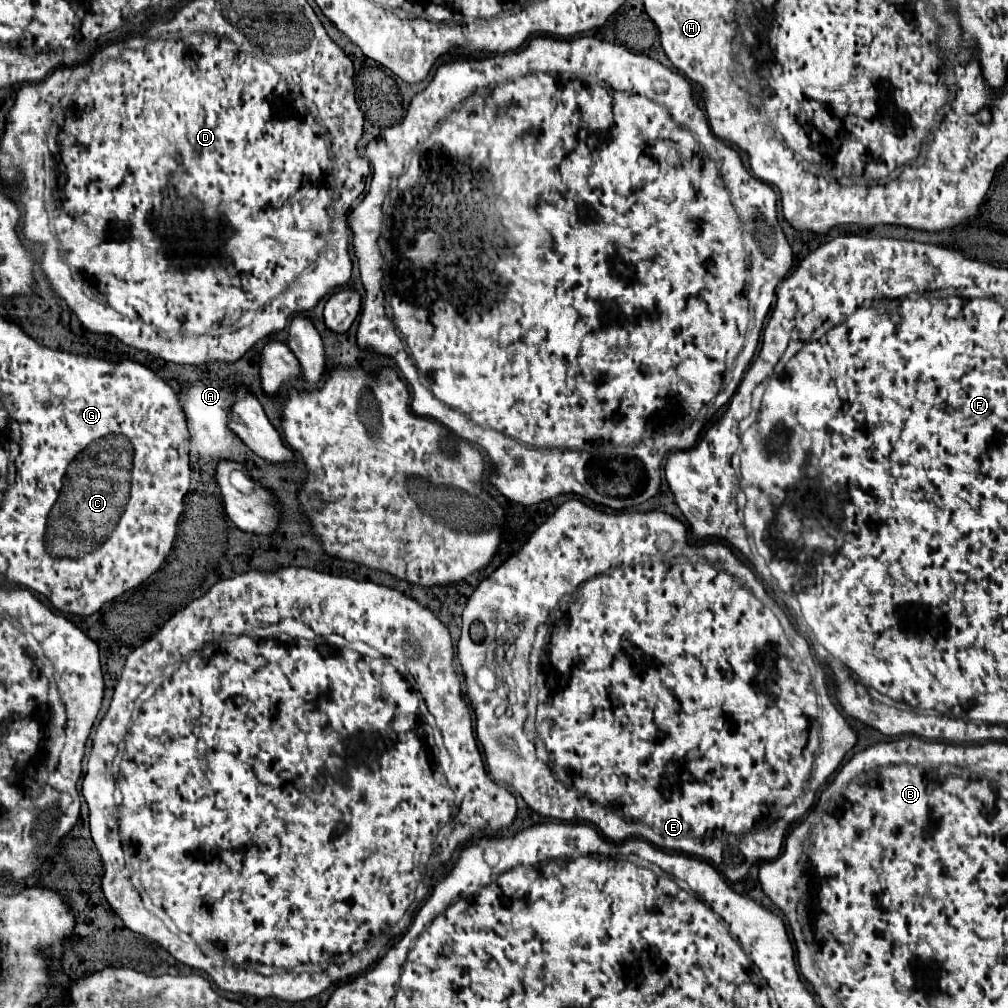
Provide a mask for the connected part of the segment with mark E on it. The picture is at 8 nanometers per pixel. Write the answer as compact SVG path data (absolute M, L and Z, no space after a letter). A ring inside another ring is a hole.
M567 500L567 502L565 502L565 504L561 504L561 506L559 506L559 508L557 508L557 510L555 510L555 512L553 512L553 514L551 514L551 516L549 516L549 518L547 518L547 520L545 520L545 522L543 522L543 524L541 524L541 526L539 526L539 528L537 528L537 530L535 530L535 534L533 534L533 536L531 536L531 538L529 538L529 540L527 540L527 542L525 542L525 544L523 544L523 548L521 548L521 550L519 550L519 552L515 552L515 554L513 554L513 556L511 556L511 558L509 558L509 560L507 560L507 562L505 562L505 564L501 564L501 566L499 566L499 568L497 568L497 570L495 570L495 572L493 572L493 574L489 574L489 576L487 576L487 578L485 578L485 580L483 580L483 582L481 582L481 584L479 584L479 586L477 586L477 588L475 588L475 590L473 590L473 594L471 594L471 596L469 596L469 600L467 600L467 606L465 606L465 610L463 610L463 614L461 614L461 616L463 616L463 632L461 632L461 640L459 640L459 644L457 644L457 648L459 648L459 654L457 654L457 658L459 658L459 664L461 664L461 668L463 668L463 672L465 672L465 676L467 676L467 700L469 700L469 702L471 702L471 704L473 704L473 710L475 710L475 716L477 716L477 740L479 740L479 744L481 744L481 746L483 746L483 754L485 754L485 764L487 764L487 768L489 768L489 774L491 774L491 778L493 778L493 780L495 780L495 782L499 782L499 784L505 784L505 786L513 786L513 788L515 788L515 790L517 790L517 792L519 792L519 794L521 794L521 796L523 796L523 800L525 800L525 802L527 802L527 804L529 804L529 808L533 808L533 810L535 810L535 812L537 812L537 814L541 814L541 816L551 816L551 818L557 818L557 820L571 820L571 822L577 822L577 820L583 820L583 822L591 822L591 824L595 824L595 826L597 826L597 828L599 828L599 830L601 830L601 832L603 832L603 836L605 836L605 838L609 838L609 840L611 840L611 842L623 842L623 840L627 840L627 838L643 838L643 840L647 840L647 842L651 842L651 844L655 844L655 846L659 846L659 848L665 848L665 850L677 850L677 852L683 852L683 854L691 854L691 856L699 856L699 858L703 858L703 860L707 860L707 862L711 862L711 864L713 864L713 866L715 866L715 868L717 868L717 870L719 870L719 872L721 872L721 874L723 874L723 876L725 876L725 878L727 878L727 880L729 880L729 882L737 882L737 880L741 880L741 878L743 878L743 876L745 876L745 874L747 874L747 872L749 872L749 868L751 868L751 866L753 866L753 864L755 864L755 862L761 862L761 860L773 860L773 858L777 858L777 856L779 856L779 852L781 852L781 846L783 846L783 840L785 840L785 834L787 834L787 828L789 828L789 826L791 826L791 824L793 824L793 822L795 822L795 820L799 820L799 818L803 818L803 814L807 814L807 810L809 810L809 808L811 808L811 806L813 806L813 802L815 802L815 794L817 794L817 788L821 788L821 786L823 786L823 784L825 784L825 780L827 780L827 778L829 778L829 774L831 774L831 772L835 772L835 768L837 768L837 766L839 766L839 764L841 764L841 762L843 762L843 756L845 756L845 754L847 754L847 752L849 752L849 750L851 750L851 748L853 748L853 746L855 746L855 742L857 742L857 734L855 734L855 730L853 730L853 728L851 728L851 726L849 726L849 724L847 724L847 720L845 720L845 718L843 718L843 714L841 714L841 712L839 712L839 708L837 708L837 706L835 706L835 704L833 704L833 698L831 698L831 696L829 696L829 682L827 682L827 672L825 672L825 668L823 668L823 666L821 666L821 664L819 664L819 662L815 662L815 660L813 660L813 656L811 656L811 648L809 648L809 644L807 644L807 640L805 640L805 638L803 638L803 636L801 636L801 634L799 634L799 632L797 632L797 630L795 630L795 628L793 628L793 626L791 626L791 622L789 622L789 620L787 620L787 616L785 616L785 614L783 614L783 610L781 610L781 608L779 608L779 606L777 606L777 604L775 604L775 600L773 600L773 598L771 598L771 596L769 596L769 594L767 594L767 592L765 592L765 588L763 588L763 584L761 584L761 581L760 581L760 580L759 580L759 578L758 578L758 577L757 577L757 576L756 576L756 575L755 575L755 574L753 574L753 573L754 573L754 571L753 571L753 569L751 569L751 567L750 567L750 566L749 566L749 565L748 565L748 564L747 564L747 563L746 563L746 562L744 562L744 561L742 561L742 560L741 560L741 559L739 559L739 558L738 558L738 557L737 557L737 555L736 555L736 554L733 554L733 550L732 550L732 548L731 548L731 547L730 547L730 546L728 546L728 545L727 545L727 544L725 544L725 543L724 543L724 542L719 542L719 541L718 541L718 542L716 542L716 543L715 543L715 542L712 542L712 541L709 541L709 542L706 542L706 543L708 543L708 544L703 544L703 543L695 543L695 544L691 544L691 546L689 546L689 536L687 536L687 528L685 528L685 526L683 526L683 522L679 522L679 520L675 520L675 518L673 518L673 516L669 516L669 514L665 514L665 512L647 512L647 514L633 514L633 512L621 512L621 514L605 514L605 512L601 512L601 510L597 510L597 508L593 508L593 506L589 506L589 504L585 504L585 502L581 502L581 500ZM473 622L483 622L483 626L485 626L485 630L487 630L487 638L485 638L485 640L483 640L483 642L473 642L473 640L471 640L471 636L469 636L469 628L471 628L471 624L473 624ZM499 622L505 622L505 624L509 624L509 630L527 630L527 638L535 638L535 641L534 641L534 647L533 647L533 640L525 640L525 632L521 632L521 640L517 640L517 632L509 632L509 636L505 636L505 640L497 640L497 648L493 648L493 652L489 652L489 644L491 644L491 642L495 642L495 638L497 638L497 626L499 626ZM550 633L551 633L551 654L549 654L549 656L547 656L547 670L545 670L545 672L541 672L541 678L539 678L539 680L537 680L537 679L536 679L536 678L537 678L537 675L538 675L538 673L539 673L539 672L540 672L540 663L539 663L539 662L540 662L540 660L541 660L541 657L542 657L542 655L543 655L543 652L544 652L544 649L545 649L545 646L546 646L546 644L547 644L547 640L548 640L548 637L549 637L549 635L550 635ZM809 670L811 670L811 674L813 674L813 676L817 676L817 692L815 692L815 686L813 686L813 676L811 676L811 674L809 674ZM536 680L537 680L537 686L539 686L539 708L537 708L537 738L533 738L533 736L527 736L527 734L525 734L525 728L523 728L523 724L525 724L525 720L527 720L527 708L525 708L525 702L527 702L527 698L530 698L530 695L531 695L531 694L533 694L533 693L535 693L535 691L536 691L536 690L537 690L537 687L536 687ZM813 720L815 720L815 722L817 722L817 724L819 724L819 728L817 728L817 730L819 730L819 734L817 734L817 742L813 742L813 740L811 740L811 738L809 738L809 728L811 728L811 724L813 724Z

